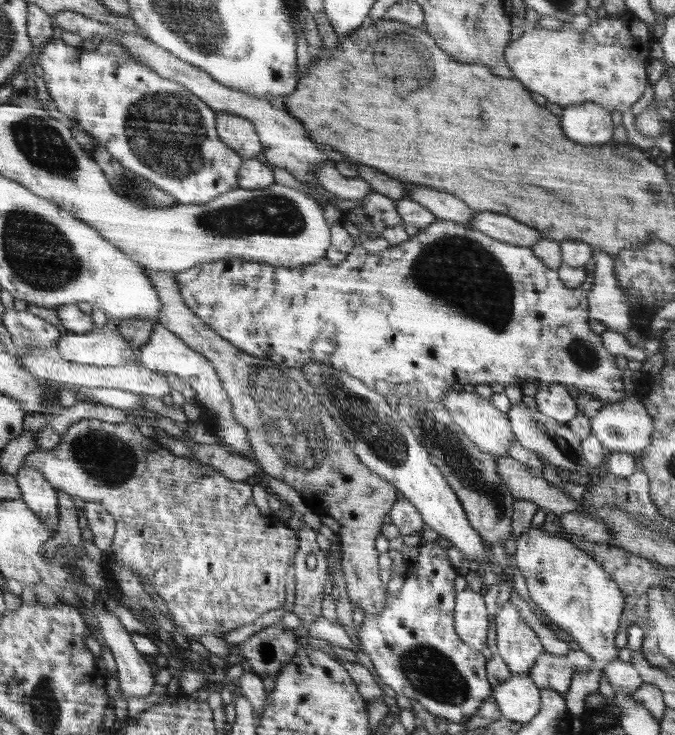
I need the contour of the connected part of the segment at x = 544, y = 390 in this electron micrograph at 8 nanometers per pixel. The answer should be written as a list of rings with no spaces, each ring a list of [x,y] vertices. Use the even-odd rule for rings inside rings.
[[[563,384],[540,386],[534,396],[538,411],[558,423],[569,424],[579,414],[579,404],[572,400],[568,391],[568,386]]]

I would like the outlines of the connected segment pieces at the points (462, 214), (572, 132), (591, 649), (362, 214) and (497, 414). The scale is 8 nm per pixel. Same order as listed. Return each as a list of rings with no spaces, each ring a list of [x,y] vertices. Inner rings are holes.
[[[412,184],[407,192],[407,198],[422,204],[424,208],[430,209],[435,213],[438,220],[446,219],[469,226],[469,222],[475,213],[456,196],[446,194],[446,192],[436,192],[434,187]]]
[[[594,103],[570,104],[564,106],[562,116],[564,132],[568,138],[580,144],[603,145],[612,136],[610,111]]]
[[[531,526],[517,538],[516,544],[516,564],[526,580],[530,598],[552,622],[569,634],[569,639],[576,641],[593,658],[592,668],[604,670],[618,658],[614,638],[618,620],[626,608],[622,589],[603,565],[564,536],[550,535]]]
[[[372,191],[360,199],[360,206],[342,212],[339,224],[352,222],[360,233],[379,235],[387,228],[402,225],[395,200]]]
[[[450,387],[440,400],[444,409],[451,414],[454,422],[466,433],[468,438],[484,452],[492,453],[496,457],[508,455],[508,448],[512,446],[515,436],[508,421],[508,414],[497,410],[490,400],[484,400],[473,389],[464,388],[457,391]]]

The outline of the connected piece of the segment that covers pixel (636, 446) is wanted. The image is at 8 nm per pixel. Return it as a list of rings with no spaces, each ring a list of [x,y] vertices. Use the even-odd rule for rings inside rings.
[[[636,396],[626,397],[620,403],[604,406],[592,419],[591,432],[606,451],[624,451],[639,456],[650,444],[653,433],[652,418]]]

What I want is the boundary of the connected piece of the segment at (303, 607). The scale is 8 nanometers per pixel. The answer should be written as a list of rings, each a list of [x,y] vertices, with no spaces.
[[[300,522],[299,531],[300,548],[294,560],[296,585],[293,612],[306,628],[322,616],[320,604],[324,598],[327,560],[324,550],[316,543],[317,532],[304,522]]]

